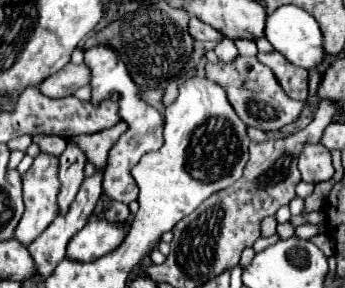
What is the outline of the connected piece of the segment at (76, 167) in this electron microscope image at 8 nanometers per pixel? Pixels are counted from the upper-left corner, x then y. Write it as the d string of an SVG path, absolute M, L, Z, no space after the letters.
M68 143L66 151L60 155L60 163L58 163L58 181L60 181L60 193L58 193L58 215L66 215L66 211L70 209L70 203L74 201L80 183L84 179L84 173L94 173L95 166L88 161L84 153L74 145Z

